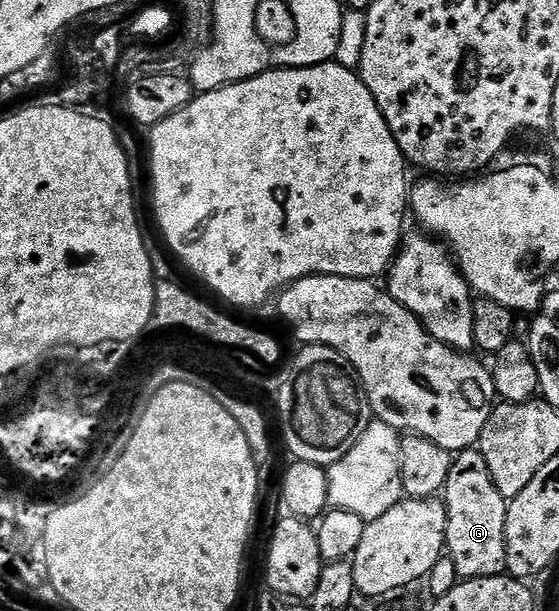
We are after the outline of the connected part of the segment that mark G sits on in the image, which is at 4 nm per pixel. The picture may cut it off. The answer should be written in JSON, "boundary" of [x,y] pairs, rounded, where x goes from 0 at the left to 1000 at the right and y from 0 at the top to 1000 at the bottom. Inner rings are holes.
{"boundary":[[[855,732],[835,733],[809,751],[800,795],[789,807],[789,817],[800,828],[800,894],[798,908],[807,910],[816,944],[852,949],[869,943],[898,943],[907,935],[903,920],[903,848],[911,820],[882,795],[882,776],[875,776],[875,761],[857,740]]]}

